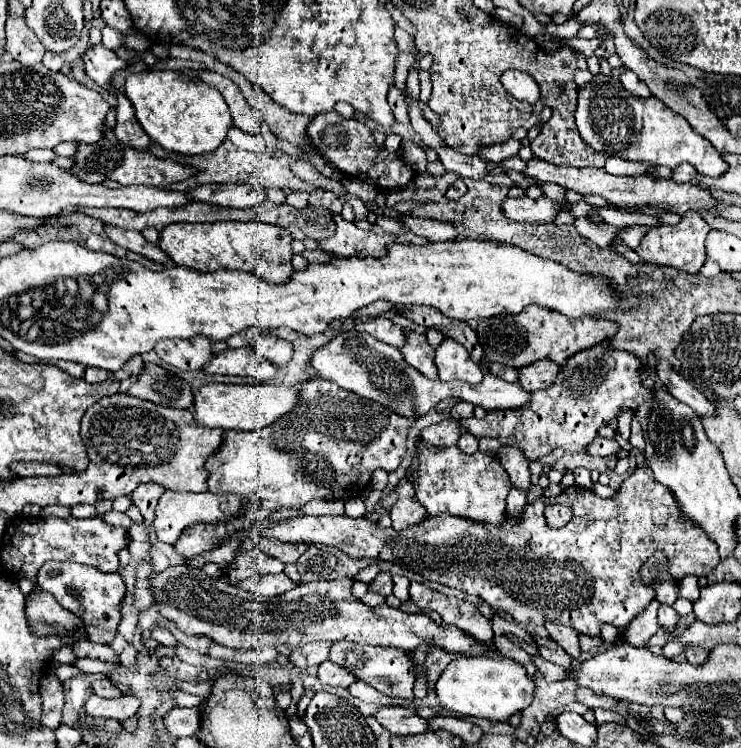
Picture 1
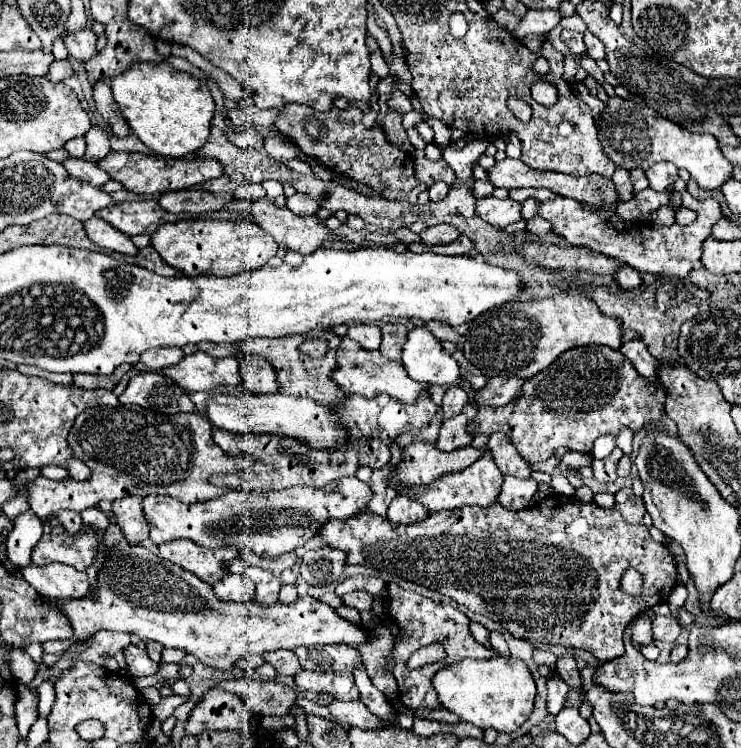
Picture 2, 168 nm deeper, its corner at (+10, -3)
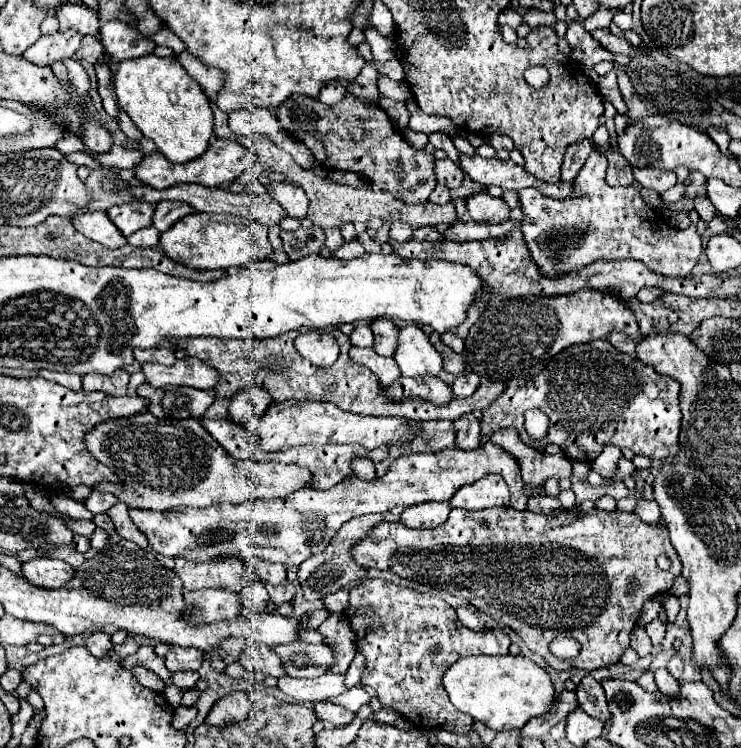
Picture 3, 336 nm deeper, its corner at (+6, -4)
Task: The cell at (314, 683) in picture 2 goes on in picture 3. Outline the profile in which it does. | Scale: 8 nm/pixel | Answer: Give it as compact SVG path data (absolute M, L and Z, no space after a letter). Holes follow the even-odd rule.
M325 674L319 678L279 678L277 684L287 696L297 702L319 702L333 696L339 696L347 690L345 674Z

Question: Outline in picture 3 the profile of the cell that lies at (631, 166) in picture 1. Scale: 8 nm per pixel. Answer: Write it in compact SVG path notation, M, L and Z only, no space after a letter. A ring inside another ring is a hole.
M591 152L573 182L575 194L565 200L543 196L533 188L523 188L519 192L523 208L523 238L539 270L545 276L559 276L565 272L577 272L597 258L633 258L663 276L689 276L703 254L703 240L695 226L689 226L687 230L671 228L669 224L659 226L659 215L633 186L607 184L607 168L607 158Z

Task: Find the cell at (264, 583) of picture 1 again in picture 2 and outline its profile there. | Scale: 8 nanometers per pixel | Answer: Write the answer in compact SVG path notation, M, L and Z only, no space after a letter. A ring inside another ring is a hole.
M225 575L225 579L211 585L213 593L223 601L251 601L253 599L253 581L245 575Z

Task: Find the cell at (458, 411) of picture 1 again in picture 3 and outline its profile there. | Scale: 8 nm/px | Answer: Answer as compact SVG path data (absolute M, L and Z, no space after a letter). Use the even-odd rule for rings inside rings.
M475 372L461 374L461 376L455 378L451 388L453 388L453 398L457 398L457 396L461 396L461 398L471 396L479 388L479 376Z

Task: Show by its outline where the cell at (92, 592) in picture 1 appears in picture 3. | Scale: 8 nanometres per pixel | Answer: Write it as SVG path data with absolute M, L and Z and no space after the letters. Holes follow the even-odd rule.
M35 558L23 564L23 576L33 586L55 590L73 580L73 568L57 558Z

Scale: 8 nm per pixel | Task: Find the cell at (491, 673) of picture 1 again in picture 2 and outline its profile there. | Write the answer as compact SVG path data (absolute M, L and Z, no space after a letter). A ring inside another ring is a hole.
M493 657L485 661L457 661L443 667L433 677L433 685L439 693L439 701L445 709L457 713L461 721L473 723L479 729L493 727L497 731L517 731L533 713L533 701L537 695L535 679L525 661L515 657Z

